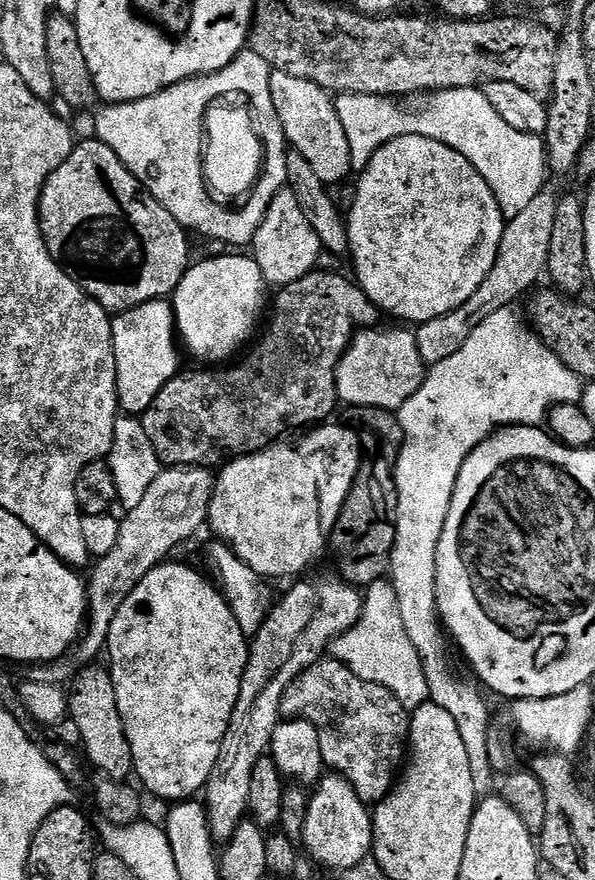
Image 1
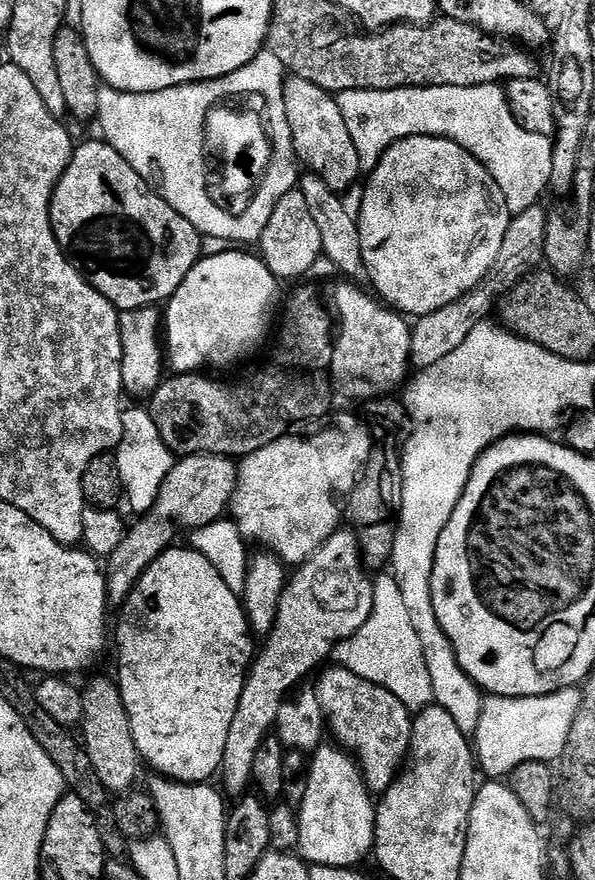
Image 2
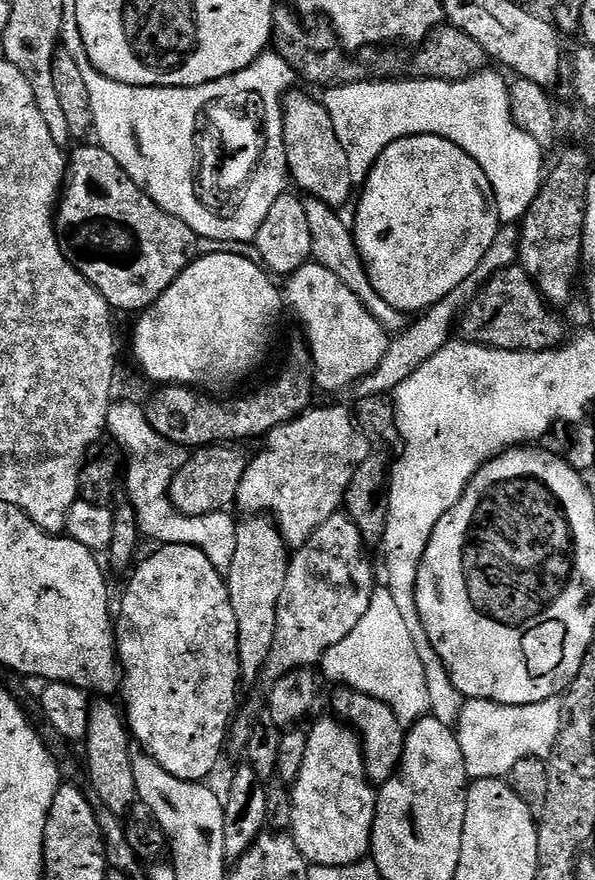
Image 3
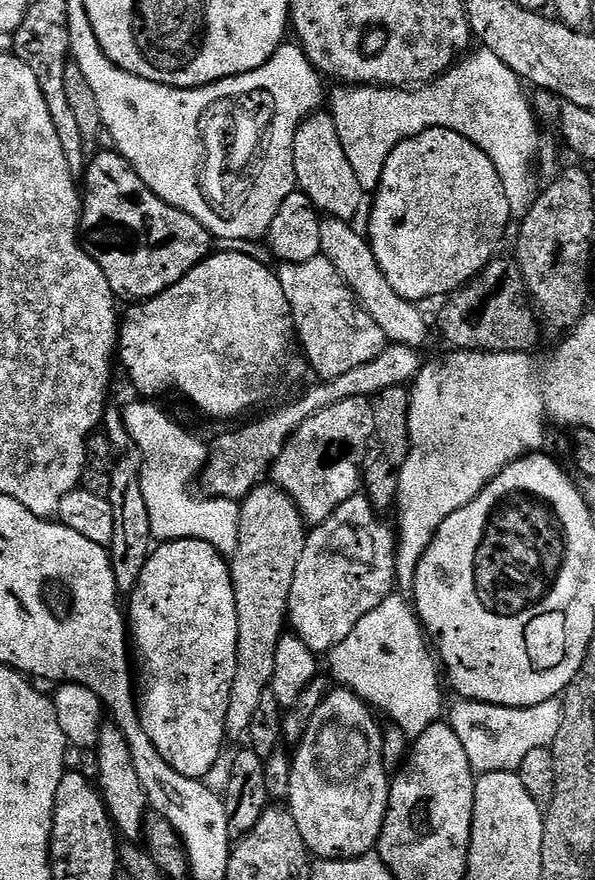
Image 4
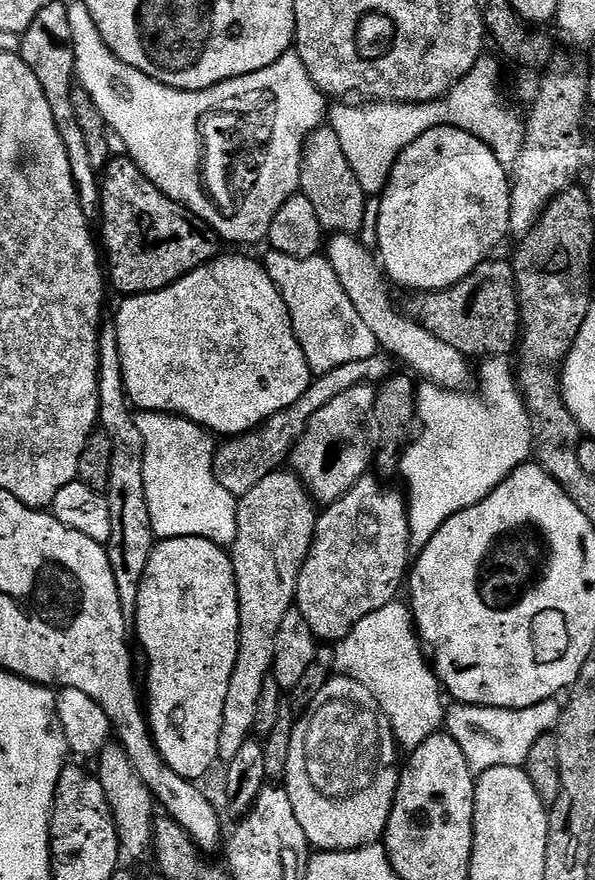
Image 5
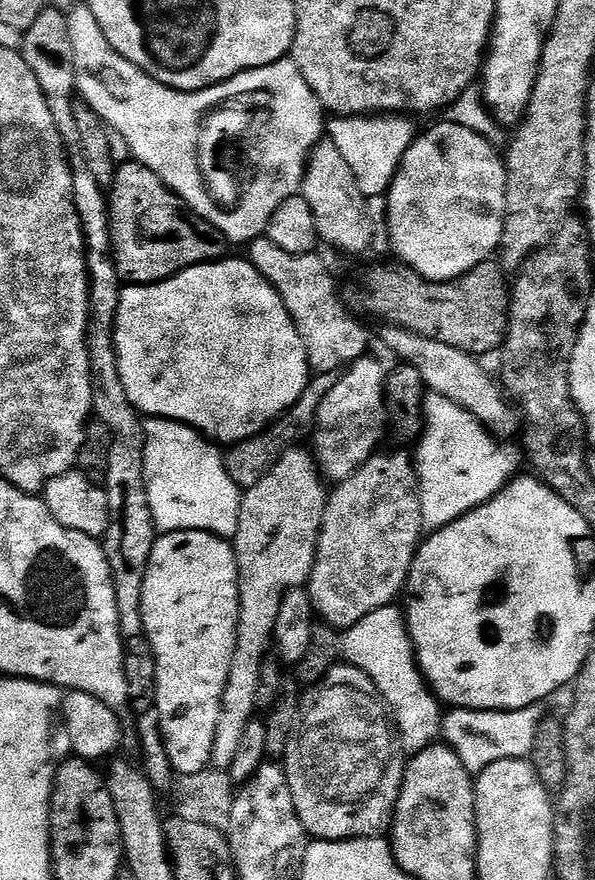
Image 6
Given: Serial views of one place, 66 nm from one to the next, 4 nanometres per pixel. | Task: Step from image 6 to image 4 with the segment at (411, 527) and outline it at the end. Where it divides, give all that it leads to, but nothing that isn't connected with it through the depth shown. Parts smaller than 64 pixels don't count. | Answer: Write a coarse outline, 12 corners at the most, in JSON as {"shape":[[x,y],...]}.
{"shape":[[364,494],[304,537],[291,631],[328,654],[397,587]]}

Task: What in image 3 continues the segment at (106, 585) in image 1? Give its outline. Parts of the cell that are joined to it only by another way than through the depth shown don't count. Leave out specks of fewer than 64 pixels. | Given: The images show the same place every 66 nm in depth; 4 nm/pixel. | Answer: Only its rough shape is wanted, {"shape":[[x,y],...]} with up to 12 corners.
{"shape":[[240,448],[195,449],[172,479],[188,516],[231,509],[250,463]]}

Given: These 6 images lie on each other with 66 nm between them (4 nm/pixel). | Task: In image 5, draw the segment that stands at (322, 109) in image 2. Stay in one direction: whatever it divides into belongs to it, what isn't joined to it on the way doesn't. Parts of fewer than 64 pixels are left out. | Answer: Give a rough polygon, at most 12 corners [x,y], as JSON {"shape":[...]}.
{"shape":[[331,126],[302,145],[300,192],[328,234],[365,227],[366,197]]}

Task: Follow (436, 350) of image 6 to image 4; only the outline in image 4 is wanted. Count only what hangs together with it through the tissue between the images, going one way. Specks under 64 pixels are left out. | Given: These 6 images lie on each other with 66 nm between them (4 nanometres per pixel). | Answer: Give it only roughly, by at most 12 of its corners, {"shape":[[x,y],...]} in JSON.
{"shape":[[347,220],[320,221],[320,250],[382,326],[423,349],[428,324],[386,282]]}

